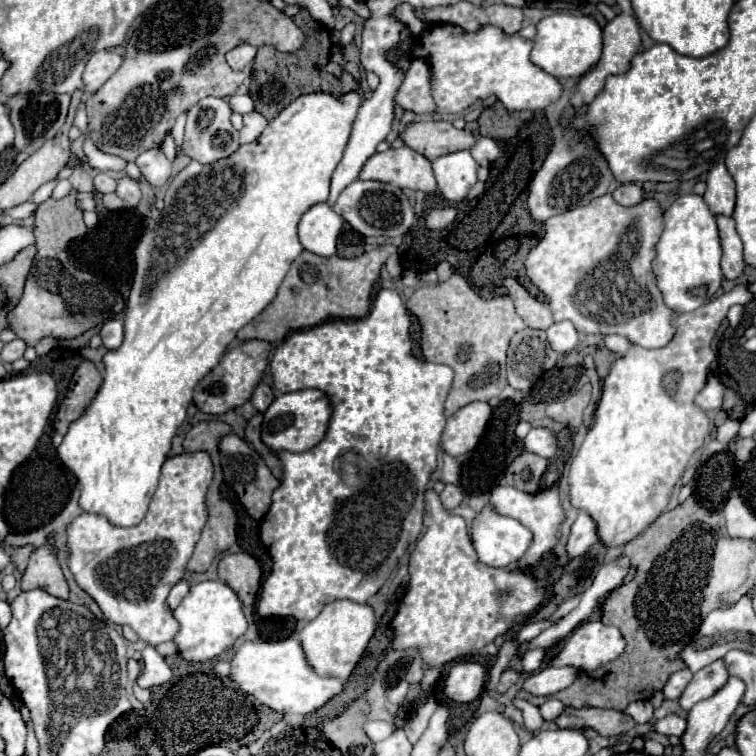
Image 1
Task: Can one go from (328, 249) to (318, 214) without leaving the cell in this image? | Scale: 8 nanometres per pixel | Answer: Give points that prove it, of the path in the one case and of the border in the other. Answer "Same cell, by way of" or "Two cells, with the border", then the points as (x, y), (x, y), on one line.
Same cell, by way of (324, 230)

